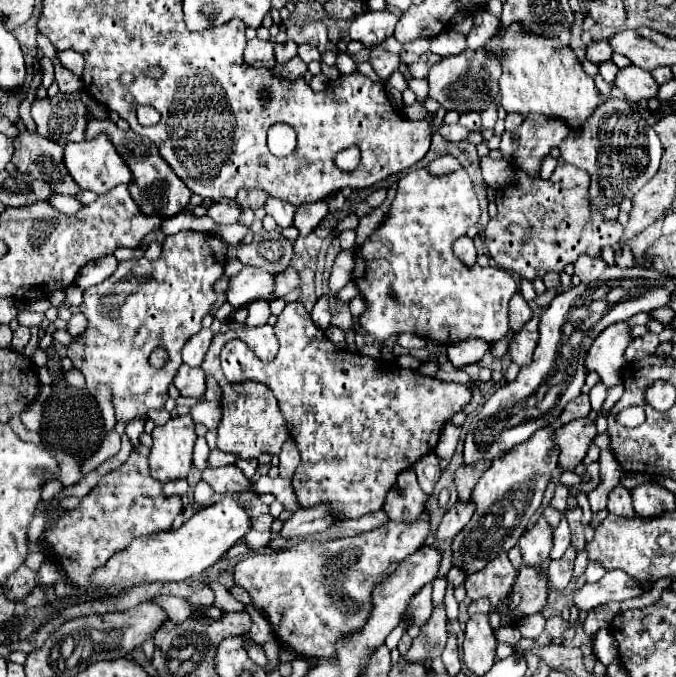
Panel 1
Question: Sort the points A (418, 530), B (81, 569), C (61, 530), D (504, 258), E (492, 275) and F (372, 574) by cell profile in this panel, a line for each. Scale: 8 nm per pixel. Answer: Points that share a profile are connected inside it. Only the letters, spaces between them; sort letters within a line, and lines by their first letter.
A F
B C
D
E

